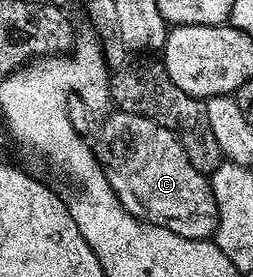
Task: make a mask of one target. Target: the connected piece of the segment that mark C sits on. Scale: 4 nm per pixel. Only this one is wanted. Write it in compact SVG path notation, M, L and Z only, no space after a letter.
M122 110L113 113L104 119L107 120L101 125L92 148L100 171L109 181L121 205L133 217L162 226L181 238L207 240L215 232L218 222L216 203L207 176L192 166L178 137L163 125L154 123L152 117L132 115Z

